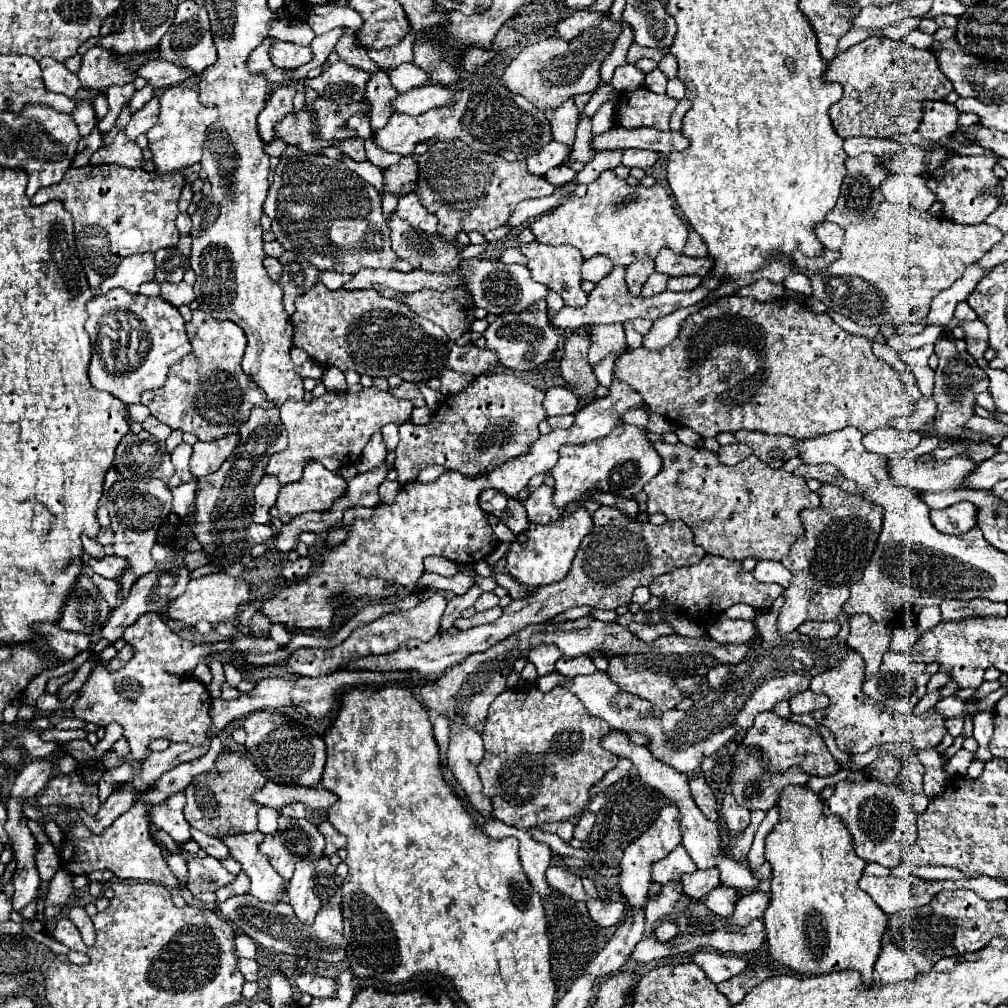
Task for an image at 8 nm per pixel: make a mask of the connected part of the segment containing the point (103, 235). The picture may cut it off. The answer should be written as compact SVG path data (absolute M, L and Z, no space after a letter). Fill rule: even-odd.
M117 164L69 168L61 182L45 186L31 198L35 206L49 200L61 200L73 216L75 248L87 274L89 286L99 288L103 280L115 274L119 262L131 254L157 252L179 242L175 218L177 202L185 178L181 174L153 174L141 168L125 168Z

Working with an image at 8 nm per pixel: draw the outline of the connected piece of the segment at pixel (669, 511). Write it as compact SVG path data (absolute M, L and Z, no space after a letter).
M653 442L653 448L663 460L663 466L659 474L645 486L647 492L647 512L649 514L665 514L667 520L683 520L695 534L695 542L707 552L707 554L719 554L729 560L745 560L745 558L757 558L757 560L777 560L781 562L791 542L799 540L805 534L803 522L799 518L799 512L809 508L819 508L821 498L817 492L811 492L807 482L803 478L791 476L789 472L781 468L769 468L765 462L761 462L755 454L741 460L735 466L725 466L719 462L715 452L709 452L705 448L691 448L681 442L669 444L669 442Z

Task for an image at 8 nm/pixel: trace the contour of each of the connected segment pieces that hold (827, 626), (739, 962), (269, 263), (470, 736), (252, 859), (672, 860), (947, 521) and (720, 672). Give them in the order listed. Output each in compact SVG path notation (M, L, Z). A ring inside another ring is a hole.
M813 620L813 622L803 622L803 624L797 628L797 632L807 634L807 636L811 636L811 638L833 638L833 636L837 636L837 632L839 632L839 622L837 622L837 620L833 620L833 622L817 622L817 620Z
M697 952L693 954L693 962L699 964L715 984L731 980L733 976L739 976L749 968L743 958L723 956L721 952Z
M265 258L265 262L263 262L263 266L265 266L265 270L267 270L267 274L269 274L269 278L271 280L279 280L281 278L281 272L283 272L283 266L281 266L281 262L277 260L277 258Z
M463 722L451 724L451 740L447 750L447 764L455 778L461 782L463 790L471 796L473 802L483 802L481 780L477 766L483 760L485 748L477 730L465 728Z
M225 834L221 840L229 846L231 856L241 862L245 874L251 878L249 894L261 902L283 902L287 896L287 880L277 874L269 858L259 850L265 834Z
M677 846L663 860L657 860L651 864L651 880L659 882L659 884L667 884L671 880L679 882L681 874L691 874L695 870L697 870L697 866L691 862L685 848Z
M959 502L943 510L931 510L931 522L937 526L937 530L947 534L961 534L963 530L977 526L977 514L977 506L971 506L971 502Z
M717 666L715 670L711 670L707 674L707 684L709 684L709 690L717 690L721 684L725 684L727 676L729 676L731 668L729 666Z

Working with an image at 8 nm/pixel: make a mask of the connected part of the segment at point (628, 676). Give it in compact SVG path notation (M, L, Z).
M613 658L609 662L607 674L619 688L653 702L653 714L675 708L679 698L691 696L699 686L699 678L671 678L649 668L627 668L619 658Z

